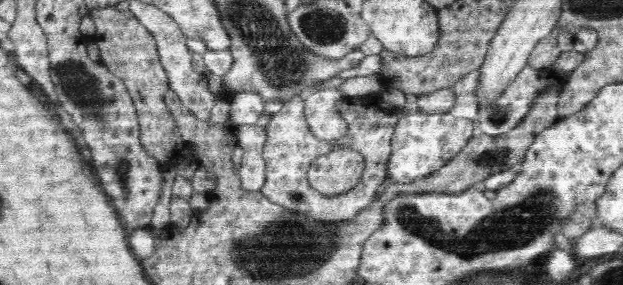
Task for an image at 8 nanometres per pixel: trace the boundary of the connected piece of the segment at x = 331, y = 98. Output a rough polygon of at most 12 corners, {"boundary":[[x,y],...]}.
{"boundary":[[323,87],[304,97],[315,137],[331,141],[348,133],[336,108],[340,89]]}

